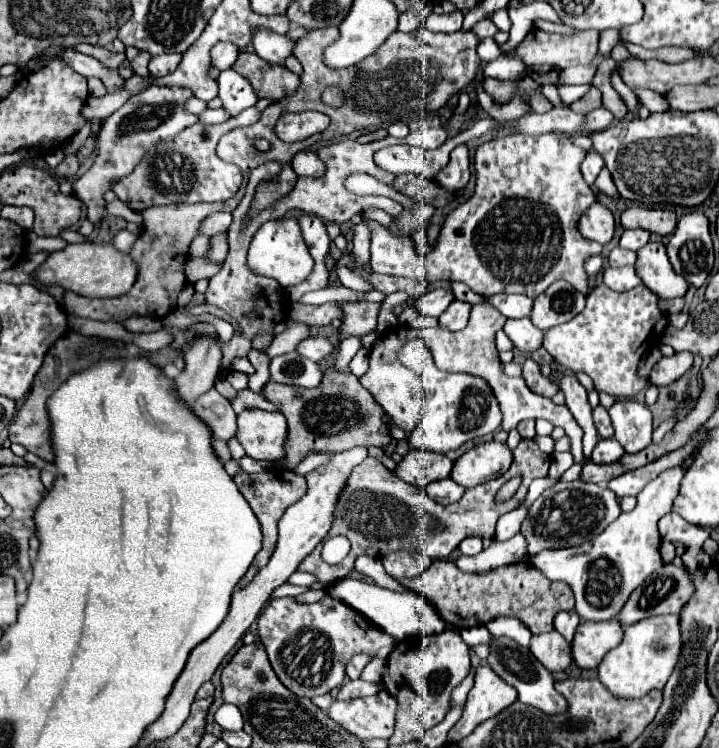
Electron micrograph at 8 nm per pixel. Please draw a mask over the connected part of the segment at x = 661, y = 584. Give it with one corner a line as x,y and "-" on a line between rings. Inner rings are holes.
673,563
659,567
659,571
655,571
655,575
647,577
643,585
639,585
631,597
627,599
627,603
623,605
623,611
619,611
619,621
625,625
633,625
645,617
653,617
653,615
667,615
667,613
679,613
683,603
687,603
687,599
693,595
693,583
689,581
687,573
683,567
675,567

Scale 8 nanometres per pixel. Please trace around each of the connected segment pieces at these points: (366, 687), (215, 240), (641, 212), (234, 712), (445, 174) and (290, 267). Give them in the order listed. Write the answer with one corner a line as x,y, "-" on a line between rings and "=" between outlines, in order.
345,681
345,685
339,689
337,699
355,699
355,697
365,697
365,695
377,695
381,691
379,683
367,683
367,681
=
217,233
211,237
211,251
209,251
209,259
213,261
223,261
227,257
227,233
=
629,207
621,213
623,229
647,229
657,235
671,235
677,225
677,215
667,209
=
221,705
215,713
215,721
225,729
225,731
241,731
243,729
243,717
241,711
235,705
=
459,145
451,151
451,161
449,165
435,177
439,185
445,189
457,191
463,189
469,181
469,155
467,155
467,145
=
283,217
283,219
267,221
267,225
261,225
251,241
247,261
251,271
275,279
281,287
289,287
305,281
313,269
313,259
305,249
305,241
295,217

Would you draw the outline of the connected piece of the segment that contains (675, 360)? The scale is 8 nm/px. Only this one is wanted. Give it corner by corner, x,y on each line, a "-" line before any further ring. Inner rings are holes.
675,353
671,357
663,357
655,363
649,381
657,387
671,385
677,381
689,367
693,365
693,355
691,353

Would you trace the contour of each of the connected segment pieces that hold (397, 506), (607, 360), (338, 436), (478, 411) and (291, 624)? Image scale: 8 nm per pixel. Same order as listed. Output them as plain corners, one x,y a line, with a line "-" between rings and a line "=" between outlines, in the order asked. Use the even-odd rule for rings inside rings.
521,439
517,449
513,451
513,465
509,467
507,473
503,473
483,485
477,485
473,489
467,489
461,501
457,501
455,505
443,507
443,505
435,503
423,489
403,483
395,473
387,471
379,459
367,457
363,463
359,463
353,469
353,473
349,477
349,485
345,487
345,491
339,497
339,503
335,509
335,521
329,531
329,537
345,535
351,541
349,555
337,565
327,565
321,559
323,545
319,543
319,547
315,547
315,551
311,555
307,555
307,559
303,559
303,563
299,565
299,571
313,573
323,583
333,583
333,581
345,579
349,575
349,571
353,569
353,563
359,555
369,555
369,557
381,559
383,555
389,555
391,551
399,551
399,549
411,551
413,549
413,551
421,551
429,559
445,559
451,555
451,551
455,551
459,547
459,543
465,537
483,535
487,539
493,539
497,519
503,513
507,513
519,505
519,501
527,495
529,483
533,479
547,477
549,463
551,463
551,457
547,453
543,453
531,439
-
513,477
521,477
521,485
515,491
515,495
505,501
495,501
495,495
501,489
501,485
505,485
=
599,285
587,295
587,307
583,313
545,333
543,347
567,371
587,373
595,381
595,387
599,393
605,391
617,399
623,399
623,397
635,397
647,385
645,379
637,377
637,365
641,355
649,351
649,347
653,347
655,343
659,343
665,327
667,327
667,317
657,307
657,295
651,293
645,285
639,285
625,293
615,293
607,289
605,285
=
327,369
323,381
315,389
291,387
269,381
263,389
267,401
275,403
285,415
289,435
287,435
287,469
295,469
309,453
337,453
357,445
363,447
387,447
391,443
391,431
385,411
371,399
371,395
361,387
353,373
341,373
337,369
=
415,337
407,341
397,359
417,373
421,381
421,393
425,397
425,407
419,425
409,437
409,449
423,449
433,453
449,453
459,449
463,443
491,435
501,425
501,411
495,395
491,393
489,385
481,377
463,375
463,373
445,373
435,367
431,361
431,351
423,339
=
325,595
317,603
297,603
293,597
273,599
257,619
257,631
267,649
273,671
279,681
295,695
315,697
331,693
343,685
345,663
355,653
369,653
387,659
395,647
391,635
373,627
355,609

